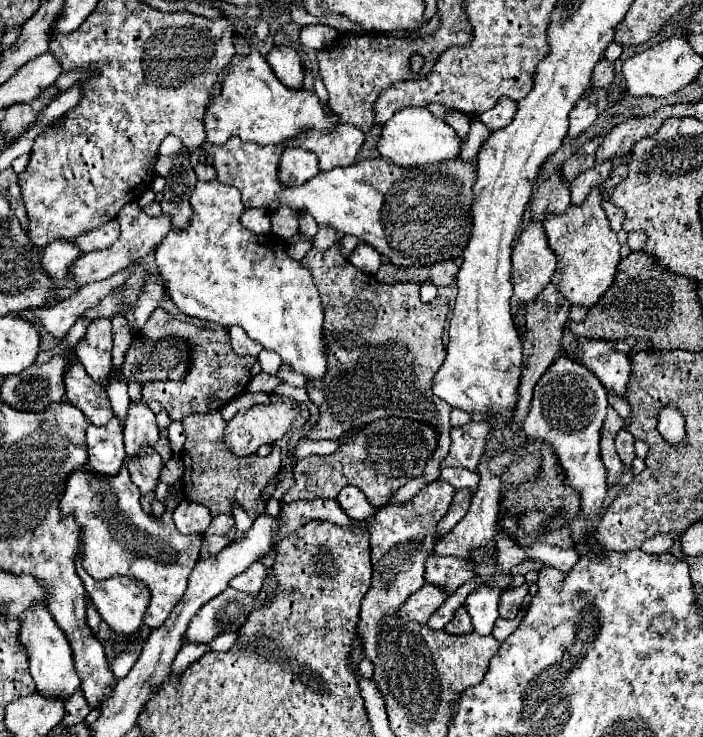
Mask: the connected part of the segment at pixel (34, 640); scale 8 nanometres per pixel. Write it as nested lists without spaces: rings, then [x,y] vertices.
[[[34,607],[26,611],[26,617],[20,629],[20,641],[24,643],[24,649],[30,659],[30,675],[36,683],[36,691],[44,697],[66,701],[78,689],[78,675],[74,669],[70,643],[64,631],[60,631],[56,621],[52,619],[52,615],[42,607]]]

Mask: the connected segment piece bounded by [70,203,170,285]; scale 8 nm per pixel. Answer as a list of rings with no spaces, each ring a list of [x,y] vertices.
[[[128,203],[128,205],[122,207],[122,211],[118,215],[118,223],[122,227],[122,233],[120,233],[120,239],[116,241],[116,245],[112,245],[112,247],[108,247],[104,251],[86,253],[80,259],[76,259],[72,263],[70,281],[74,281],[76,285],[86,285],[86,283],[92,283],[92,281],[108,279],[116,271],[128,267],[134,259],[140,259],[140,257],[146,257],[148,253],[152,253],[162,243],[162,239],[168,235],[168,231],[170,231],[168,215],[148,217],[136,203]]]

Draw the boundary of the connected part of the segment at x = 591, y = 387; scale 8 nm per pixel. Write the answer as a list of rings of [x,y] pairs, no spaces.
[[[558,357],[534,387],[530,413],[524,421],[524,433],[532,439],[548,441],[564,467],[564,483],[580,491],[580,507],[584,519],[594,517],[602,509],[606,497],[606,471],[600,461],[600,429],[606,417],[608,395],[602,383],[580,363]]]

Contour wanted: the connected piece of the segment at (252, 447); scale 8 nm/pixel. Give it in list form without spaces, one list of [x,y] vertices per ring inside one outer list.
[[[286,401],[282,403],[270,403],[270,405],[252,405],[250,409],[236,413],[228,423],[224,431],[224,443],[234,455],[254,455],[262,443],[274,443],[276,439],[282,439],[286,431],[290,431],[290,423],[298,415],[298,407],[290,405]]]

